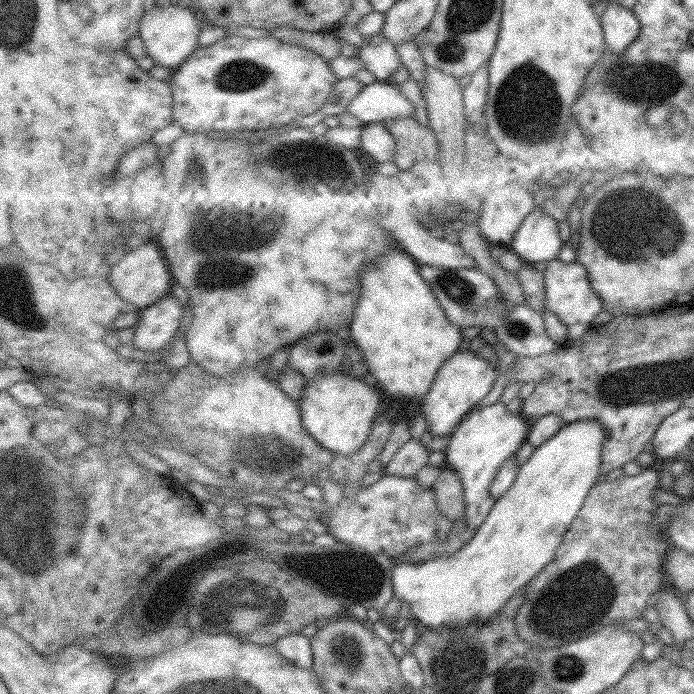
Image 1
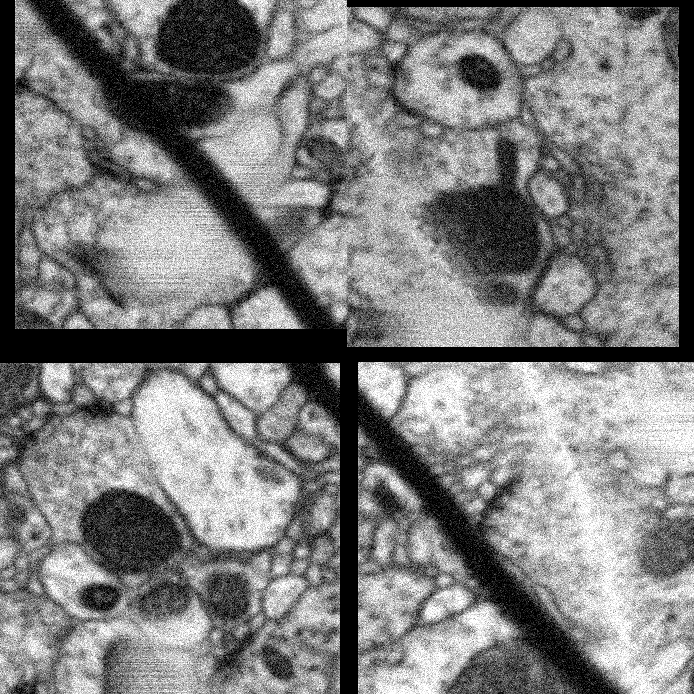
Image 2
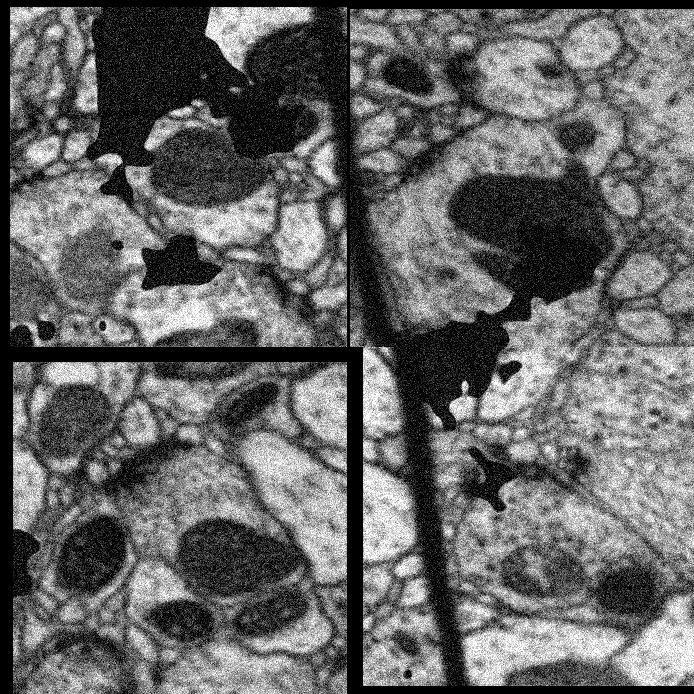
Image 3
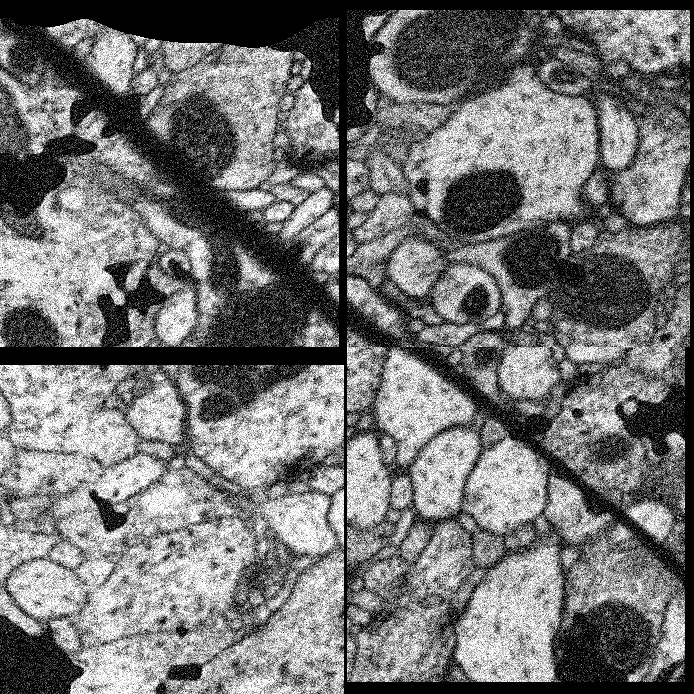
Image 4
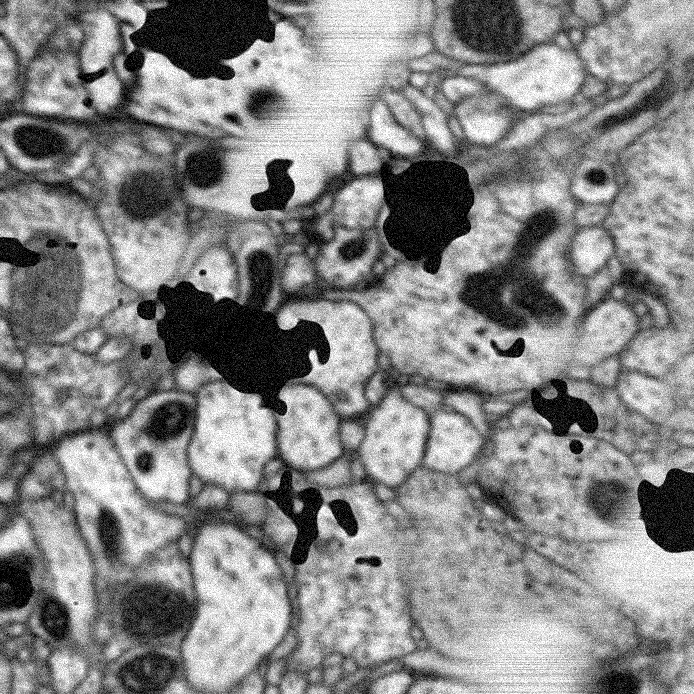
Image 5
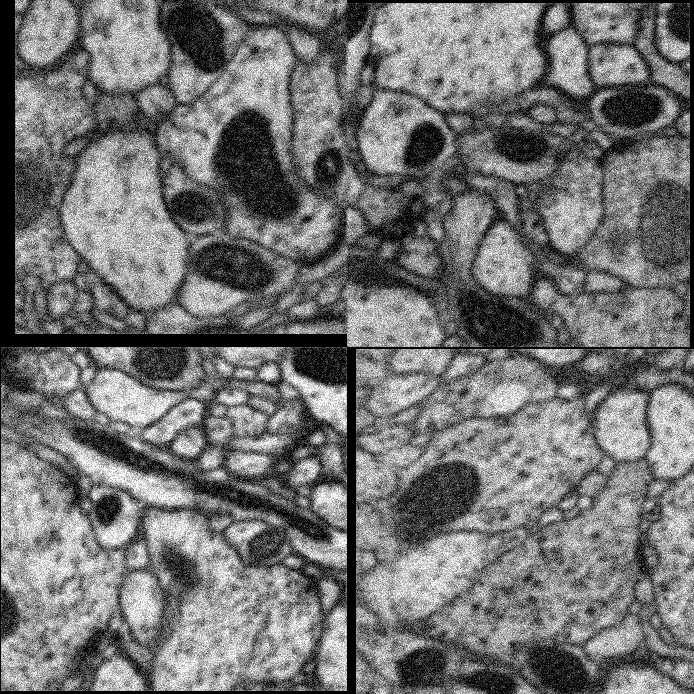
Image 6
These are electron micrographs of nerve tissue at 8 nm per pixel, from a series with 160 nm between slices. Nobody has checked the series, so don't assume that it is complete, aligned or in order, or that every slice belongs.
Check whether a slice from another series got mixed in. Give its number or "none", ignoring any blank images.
none

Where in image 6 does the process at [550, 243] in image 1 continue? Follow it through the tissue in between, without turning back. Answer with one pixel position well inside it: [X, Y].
[399, 133]

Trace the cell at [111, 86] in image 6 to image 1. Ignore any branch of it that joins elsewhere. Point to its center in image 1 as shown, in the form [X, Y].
[484, 443]

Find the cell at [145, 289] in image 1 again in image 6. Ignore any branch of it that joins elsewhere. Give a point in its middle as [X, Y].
[119, 684]

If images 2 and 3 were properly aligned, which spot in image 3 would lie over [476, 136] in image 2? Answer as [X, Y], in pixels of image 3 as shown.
[546, 130]

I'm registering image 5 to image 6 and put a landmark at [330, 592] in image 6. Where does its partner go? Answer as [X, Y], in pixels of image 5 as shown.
[356, 293]

